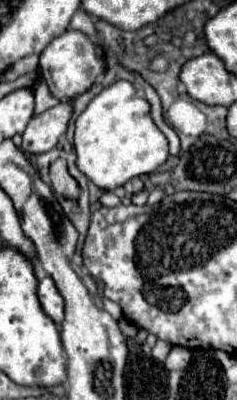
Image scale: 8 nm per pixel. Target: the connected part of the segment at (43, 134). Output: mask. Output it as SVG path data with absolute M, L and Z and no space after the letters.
M59 102L57 106L45 110L43 114L35 114L23 132L23 150L31 154L49 152L57 146L59 138L67 132L69 118L73 114L71 102Z

